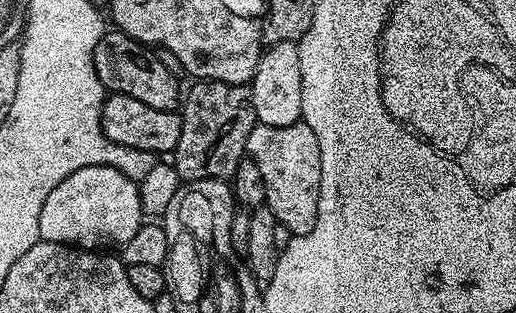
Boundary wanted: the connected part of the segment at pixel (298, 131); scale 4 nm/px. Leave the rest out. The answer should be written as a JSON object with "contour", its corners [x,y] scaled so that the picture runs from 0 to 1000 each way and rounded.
{"contour":[[[587,383],[560,403],[498,396],[488,406],[481,438],[477,492],[508,546],[508,575],[516,575],[516,655],[531,677],[537,712],[550,719],[566,754],[601,741],[616,690],[616,613],[624,562],[616,435],[609,435]]]}

